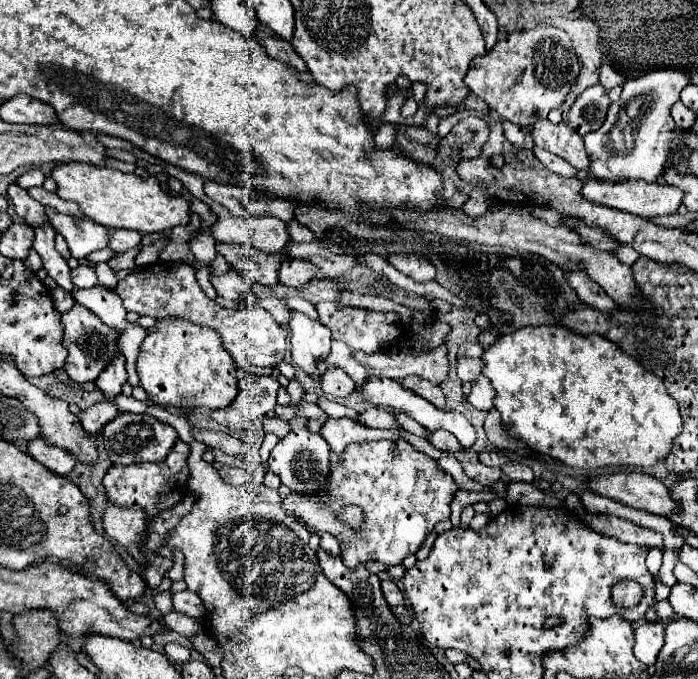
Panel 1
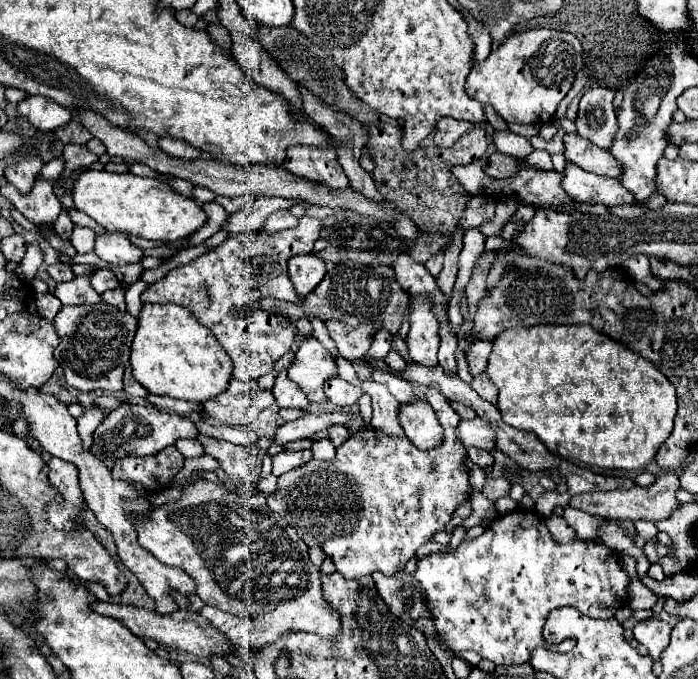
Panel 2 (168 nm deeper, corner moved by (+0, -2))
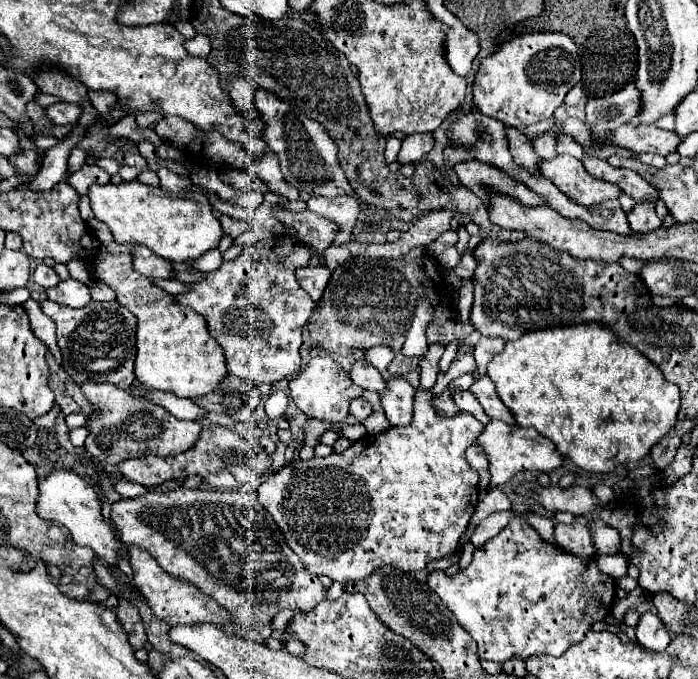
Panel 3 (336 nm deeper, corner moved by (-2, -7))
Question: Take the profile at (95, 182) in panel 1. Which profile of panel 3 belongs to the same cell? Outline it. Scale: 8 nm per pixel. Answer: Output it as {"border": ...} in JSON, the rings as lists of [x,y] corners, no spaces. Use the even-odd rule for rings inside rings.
{"border":[[[132,181],[118,185],[92,185],[88,197],[96,219],[110,227],[116,243],[144,245],[170,261],[194,261],[206,251],[216,249],[224,235],[222,225],[204,195],[180,197],[166,193],[162,187],[158,191],[140,181]]]}

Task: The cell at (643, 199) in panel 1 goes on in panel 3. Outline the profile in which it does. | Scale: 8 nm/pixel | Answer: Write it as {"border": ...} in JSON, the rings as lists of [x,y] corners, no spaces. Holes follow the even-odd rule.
{"border":[[[572,155],[544,159],[538,163],[538,169],[562,193],[580,205],[598,205],[604,199],[618,199],[620,195],[620,189],[616,185],[588,175],[582,161],[576,161]]]}

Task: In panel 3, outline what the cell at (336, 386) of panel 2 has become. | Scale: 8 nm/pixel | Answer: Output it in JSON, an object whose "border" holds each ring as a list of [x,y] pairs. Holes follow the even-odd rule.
{"border":[[[364,397],[352,399],[352,401],[350,401],[350,413],[356,417],[356,421],[362,423],[362,421],[372,413],[372,407],[370,407],[370,403],[368,403]]]}

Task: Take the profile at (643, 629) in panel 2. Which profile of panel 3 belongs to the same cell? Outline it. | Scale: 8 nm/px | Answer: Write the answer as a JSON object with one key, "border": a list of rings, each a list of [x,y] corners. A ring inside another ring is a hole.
{"border":[[[646,611],[640,617],[636,625],[636,639],[644,649],[650,649],[650,651],[664,651],[664,647],[668,647],[670,643],[670,635],[662,619],[650,611]]]}

